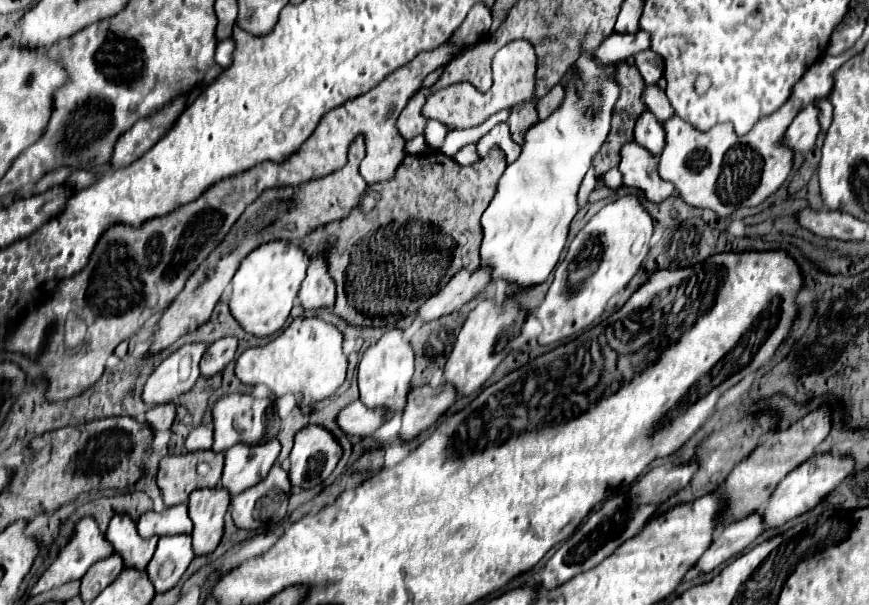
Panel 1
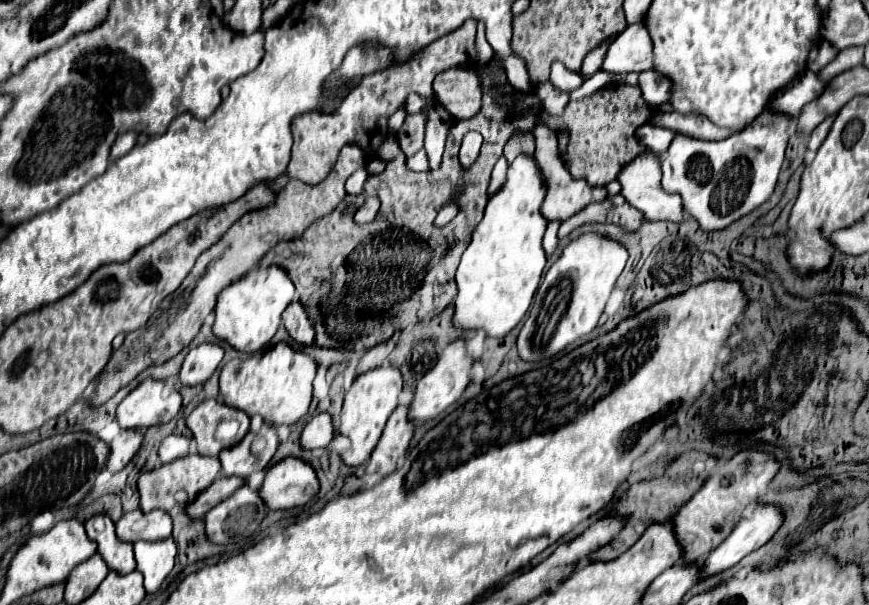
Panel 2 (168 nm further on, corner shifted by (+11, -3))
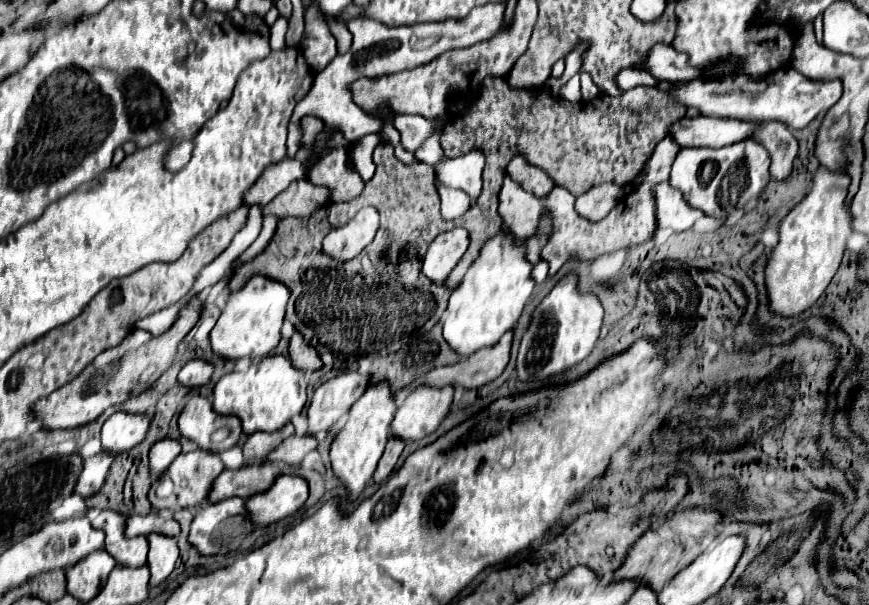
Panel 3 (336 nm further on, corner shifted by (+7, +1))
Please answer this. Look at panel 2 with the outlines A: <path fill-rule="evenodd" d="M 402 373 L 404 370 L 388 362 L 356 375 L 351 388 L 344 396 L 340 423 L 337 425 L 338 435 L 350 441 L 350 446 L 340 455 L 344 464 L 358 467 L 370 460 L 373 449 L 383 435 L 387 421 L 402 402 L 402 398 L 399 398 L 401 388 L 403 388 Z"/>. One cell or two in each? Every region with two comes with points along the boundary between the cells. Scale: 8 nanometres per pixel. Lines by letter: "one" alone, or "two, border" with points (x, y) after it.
A: one

